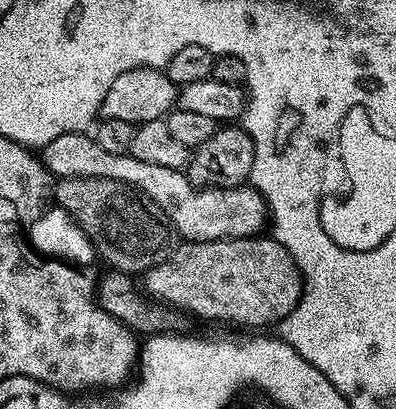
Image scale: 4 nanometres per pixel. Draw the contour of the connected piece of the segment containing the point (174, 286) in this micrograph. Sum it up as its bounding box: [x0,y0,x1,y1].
[145,237,304,328]

